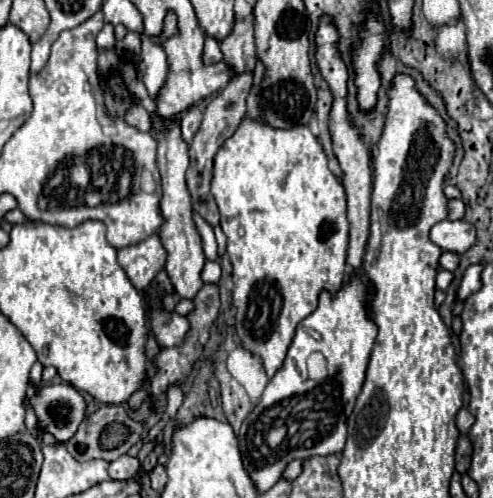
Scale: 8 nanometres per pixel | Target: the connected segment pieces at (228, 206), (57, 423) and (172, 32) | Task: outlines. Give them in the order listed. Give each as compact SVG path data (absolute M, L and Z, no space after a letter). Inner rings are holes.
M244 118L240 122L240 126L236 128L236 132L232 134L232 138L228 138L228 142L224 142L220 146L220 150L216 152L214 158L214 176L212 176L212 196L218 204L220 210L220 226L222 232L228 238L228 256L232 260L232 280L234 280L234 306L236 306L236 334L242 342L242 346L246 346L252 354L262 358L262 364L266 368L266 374L272 378L276 374L276 370L282 366L288 346L292 342L294 330L298 326L300 320L304 320L308 314L312 314L312 310L316 310L318 306L318 294L324 288L330 288L330 292L336 292L342 282L344 282L344 272L346 272L346 250L348 250L348 220L346 220L346 192L342 182L330 172L328 168L328 160L326 154L320 146L320 142L316 140L316 136L310 132L308 126L292 126L292 128L284 128L284 130L276 130L272 126L264 126L264 122L256 122L250 118Z
M48 384L32 400L26 400L26 402L34 406L40 426L46 432L54 434L56 440L60 440L60 442L68 442L74 436L80 422L84 420L84 416L86 416L86 402L78 394L78 390L74 386L70 386L70 384Z
M168 12L166 18L164 18L164 28L162 28L162 34L158 36L152 36L152 42L154 44L164 44L168 38L176 36L178 34L178 26L176 26L176 14Z

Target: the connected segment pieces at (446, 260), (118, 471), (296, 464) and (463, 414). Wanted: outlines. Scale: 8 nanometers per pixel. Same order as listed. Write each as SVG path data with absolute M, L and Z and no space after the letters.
M442 252L438 264L440 264L440 268L444 268L448 272L454 272L456 266L458 266L458 254L454 254L454 252Z
M124 454L124 456L120 456L118 460L114 460L114 462L110 464L108 474L110 474L112 480L128 480L128 478L136 476L138 468L140 468L140 460L138 460L136 456Z
M292 460L288 464L288 468L284 470L284 478L294 480L294 478L298 478L302 474L302 470L304 470L304 460Z
M462 408L462 410L456 414L456 426L458 426L460 434L468 434L468 430L470 430L472 424L474 424L474 416L472 416L466 408Z

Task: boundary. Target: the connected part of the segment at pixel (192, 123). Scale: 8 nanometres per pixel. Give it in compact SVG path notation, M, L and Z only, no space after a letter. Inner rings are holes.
M192 106L190 112L182 118L180 122L180 130L182 130L182 138L186 144L192 142L192 136L196 134L196 130L200 128L200 122L202 122L202 112L198 106Z

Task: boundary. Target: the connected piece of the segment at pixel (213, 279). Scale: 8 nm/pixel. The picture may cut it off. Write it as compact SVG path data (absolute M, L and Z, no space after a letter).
M206 260L204 268L202 268L202 282L204 284L218 284L220 280L220 264Z

